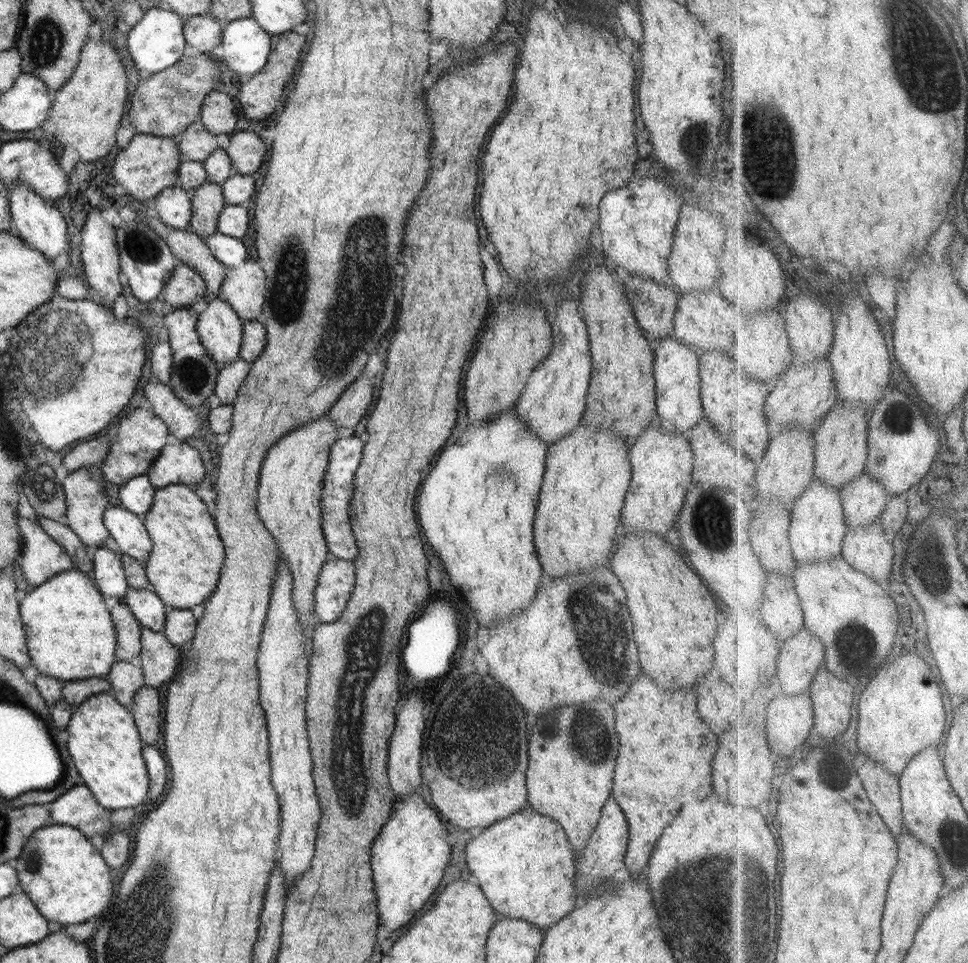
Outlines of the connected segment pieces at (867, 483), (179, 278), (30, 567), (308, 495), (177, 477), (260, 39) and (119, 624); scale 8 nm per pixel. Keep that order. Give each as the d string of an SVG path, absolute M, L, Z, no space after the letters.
M868 470L842 490L842 501L851 529L868 527L882 518L894 499L886 485L874 479Z
M179 264L171 273L170 280L163 286L166 308L188 309L201 302L208 294L204 280L187 264Z
M18 516L22 548L17 563L30 587L37 587L60 572L74 569L71 556L52 540L34 517Z
M362 372L358 380L340 394L339 400L328 414L298 430L292 430L290 434L274 442L274 446L266 452L260 468L256 508L260 520L264 522L270 536L274 536L275 544L292 572L292 600L294 608L298 610L300 626L304 628L307 637L310 637L315 626L312 610L318 575L328 561L329 549L321 527L321 496L330 447L340 436L347 434L348 428L355 427L362 420L362 416L368 412L368 406L372 404L373 392L372 378Z
M168 441L146 475L157 488L170 484L198 485L209 470L199 450L180 441Z
M252 17L225 22L221 60L238 75L256 74L268 63L274 39Z
M105 596L105 602L112 614L116 633L115 660L139 666L141 651L141 624L136 620L125 600Z

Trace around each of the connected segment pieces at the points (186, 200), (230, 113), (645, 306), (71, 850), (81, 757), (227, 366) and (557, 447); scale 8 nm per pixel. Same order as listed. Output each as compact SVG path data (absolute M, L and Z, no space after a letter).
M178 186L165 188L154 197L159 219L172 228L188 230L192 217L191 191Z
M210 91L202 103L200 122L212 134L228 134L232 132L238 120L236 104L232 97L224 91Z
M628 276L623 280L628 291L632 313L638 319L647 340L670 338L673 330L673 318L679 294L673 286L663 286L654 280L642 276Z
M52 824L40 828L24 843L20 856L14 860L20 892L31 898L48 921L63 925L88 922L102 916L112 902L112 868L120 868L130 858L130 848L132 840L127 831L108 834L98 850L88 837L72 826Z
M111 692L94 694L73 708L65 730L68 752L84 784L104 808L137 808L148 795L150 799L158 799L164 792L168 764L162 752L157 745L143 744L129 707L120 704Z
M238 359L232 363L224 363L215 382L215 394L222 405L232 405L238 395L242 381L247 378L251 363Z
M582 422L568 435L549 446L533 522L534 544L546 581L562 577L566 573L580 573L604 565L604 556L608 556L621 530L622 508L632 476L632 467L628 459L630 446L631 444L626 443L620 435L612 435L612 431L604 430L602 427L596 429Z

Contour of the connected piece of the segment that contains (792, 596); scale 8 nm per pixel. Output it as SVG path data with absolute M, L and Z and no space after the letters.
M770 574L764 616L766 624L776 634L782 634L786 638L792 638L800 630L804 630L804 608L794 578L786 578L784 574Z

